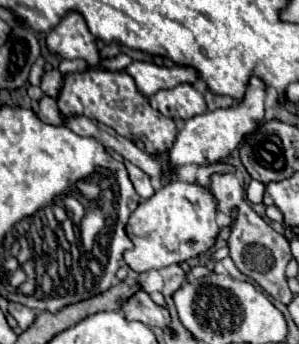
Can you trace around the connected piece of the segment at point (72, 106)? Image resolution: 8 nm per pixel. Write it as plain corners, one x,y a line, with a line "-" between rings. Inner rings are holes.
88,68
84,72
74,72
64,76
64,86
58,96
58,108
64,116
88,116
90,120
102,122
110,128
114,128
120,136
142,142
146,146
146,152
152,156
158,156
172,148
178,126
172,118
160,116
156,112
148,98
144,98
138,90
134,80
126,72
110,72
102,68

